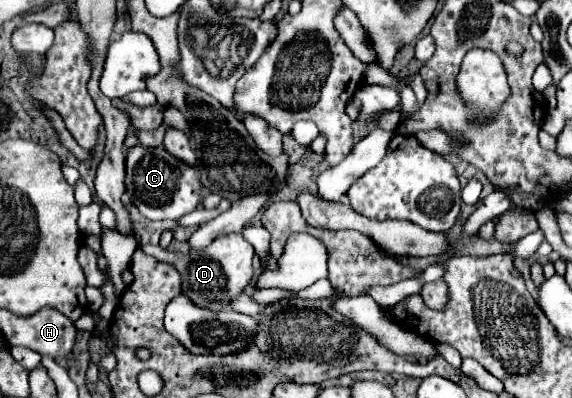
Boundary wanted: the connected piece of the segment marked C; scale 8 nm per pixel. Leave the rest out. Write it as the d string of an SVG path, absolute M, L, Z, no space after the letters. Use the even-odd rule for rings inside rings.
M134 145L126 153L126 195L138 207L146 219L180 219L198 209L202 203L202 183L194 167L180 163L180 159L168 155L164 147L140 147Z

